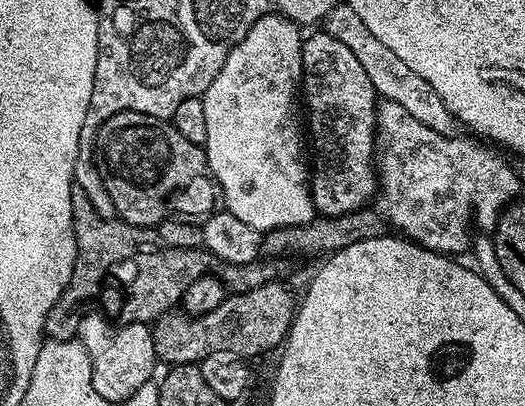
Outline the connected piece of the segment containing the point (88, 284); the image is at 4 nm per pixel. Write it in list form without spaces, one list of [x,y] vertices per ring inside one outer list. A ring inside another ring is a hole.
[[[75,188],[71,194],[73,208],[73,230],[77,242],[77,254],[73,274],[67,283],[67,289],[57,298],[53,310],[43,323],[44,333],[52,340],[74,340],[77,336],[77,315],[75,316],[75,303],[80,300],[83,304],[99,303],[108,320],[119,324],[145,324],[152,322],[172,311],[182,301],[185,290],[197,278],[208,275],[217,261],[210,252],[203,248],[170,248],[161,242],[158,231],[150,228],[138,228],[127,224],[118,218],[105,220],[93,210],[93,202],[85,198],[85,192]]]

